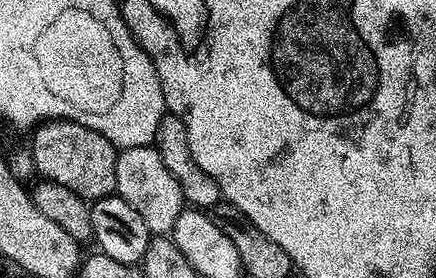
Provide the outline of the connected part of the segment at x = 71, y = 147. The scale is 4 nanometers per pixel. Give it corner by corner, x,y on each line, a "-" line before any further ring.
48,121
40,124
32,133
35,134
31,137
29,152
35,172
42,180
69,187
69,191
81,195
88,203
115,193
119,153
115,145
105,139
105,135
72,121

